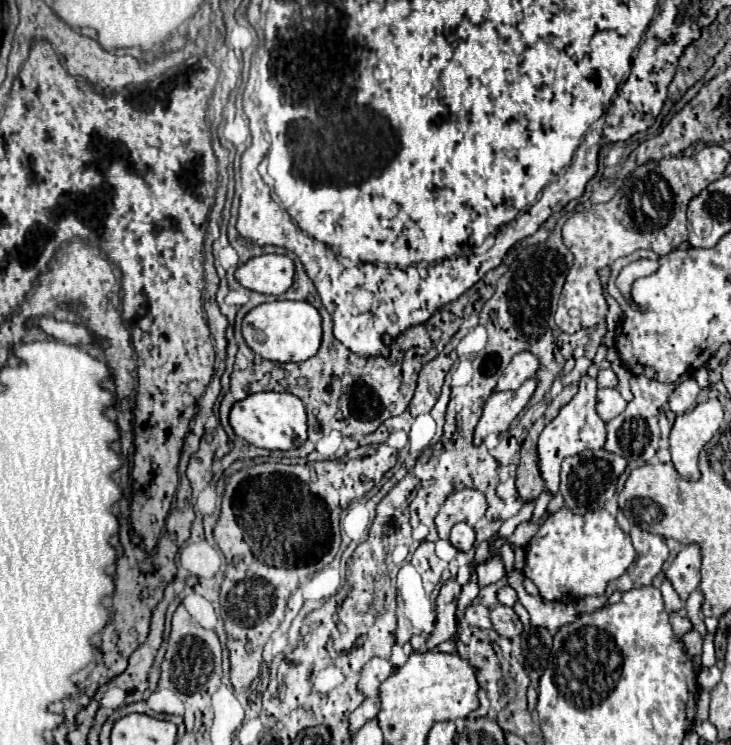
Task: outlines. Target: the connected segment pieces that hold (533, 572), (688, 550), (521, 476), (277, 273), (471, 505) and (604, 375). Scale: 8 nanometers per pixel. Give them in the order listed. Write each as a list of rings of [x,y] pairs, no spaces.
[[[560,508],[548,516],[526,548],[524,576],[528,576],[546,600],[574,602],[584,596],[602,596],[608,582],[622,576],[634,562],[636,550],[608,510],[592,510],[584,516]]]
[[[688,544],[666,570],[666,578],[672,582],[682,602],[686,602],[690,592],[694,592],[700,584],[700,560],[700,548],[696,544]]]
[[[532,428],[526,434],[526,440],[522,444],[520,452],[520,464],[518,464],[518,474],[516,474],[516,490],[518,498],[526,504],[530,500],[536,500],[540,492],[544,490],[544,480],[540,478],[538,470],[538,456],[536,456],[536,440],[542,428]]]
[[[262,254],[240,264],[234,276],[248,290],[284,294],[294,282],[294,262],[284,254]]]
[[[470,488],[454,492],[452,496],[448,496],[448,500],[434,518],[440,538],[448,540],[450,528],[458,522],[466,522],[474,526],[484,516],[484,512],[486,512],[486,498],[482,492]]]
[[[608,368],[598,372],[598,388],[616,388],[618,386],[618,376]]]

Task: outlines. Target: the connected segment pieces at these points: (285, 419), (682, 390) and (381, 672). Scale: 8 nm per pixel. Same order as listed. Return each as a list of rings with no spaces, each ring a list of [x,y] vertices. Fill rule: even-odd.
[[[256,392],[234,402],[230,410],[230,426],[234,434],[246,442],[268,450],[292,450],[306,440],[306,410],[300,398],[288,392]]]
[[[686,378],[680,386],[674,388],[674,392],[670,394],[670,410],[676,414],[682,414],[686,410],[690,410],[696,404],[696,398],[700,394],[700,386],[694,378]]]
[[[372,658],[360,672],[358,680],[358,690],[368,696],[376,698],[378,696],[378,686],[392,674],[392,664],[386,658]]]

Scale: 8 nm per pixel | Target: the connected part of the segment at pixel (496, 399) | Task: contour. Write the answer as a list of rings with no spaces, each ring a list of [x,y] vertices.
[[[526,380],[518,390],[512,392],[496,392],[492,394],[484,408],[482,416],[474,428],[474,444],[480,446],[482,440],[488,434],[502,434],[508,430],[512,420],[522,412],[522,408],[528,404],[538,380]]]

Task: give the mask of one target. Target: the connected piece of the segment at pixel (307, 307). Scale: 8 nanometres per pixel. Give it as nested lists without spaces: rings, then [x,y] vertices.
[[[274,300],[252,308],[242,320],[242,336],[246,344],[262,358],[274,362],[304,362],[312,358],[322,342],[320,312],[308,302]]]

